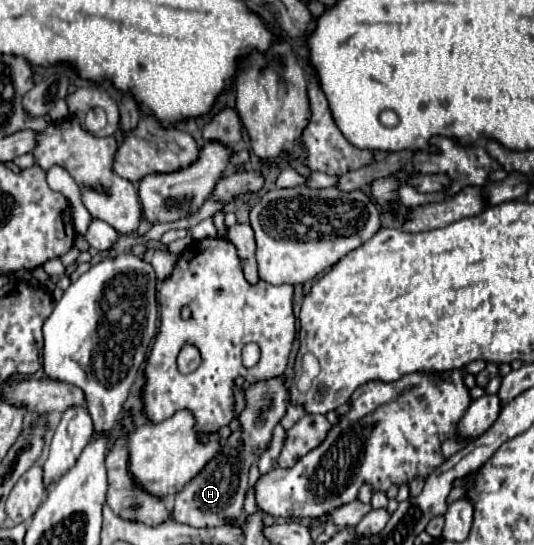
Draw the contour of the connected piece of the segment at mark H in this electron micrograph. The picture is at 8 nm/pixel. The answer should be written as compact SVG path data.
M275 377L271 381L261 381L247 387L245 411L239 417L241 431L233 433L225 443L223 451L219 451L213 457L213 461L209 461L205 469L175 495L173 515L177 523L187 523L193 527L217 527L229 519L239 519L243 515L243 501L249 487L247 485L249 467L259 459L259 453L267 449L273 427L285 415L287 405L289 405L289 391L283 387L283 377Z

